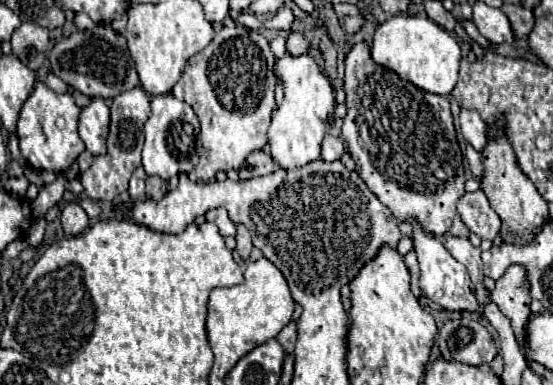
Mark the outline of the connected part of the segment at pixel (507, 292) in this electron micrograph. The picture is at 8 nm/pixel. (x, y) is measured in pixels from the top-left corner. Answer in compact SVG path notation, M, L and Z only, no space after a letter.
M510 267L510 271L496 281L496 289L492 291L492 301L500 307L500 311L510 317L516 339L522 343L522 331L526 319L530 315L530 285L522 267Z

